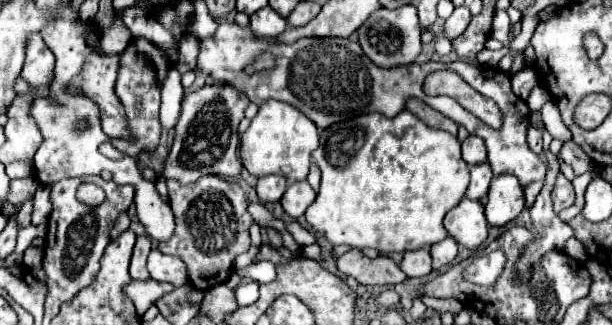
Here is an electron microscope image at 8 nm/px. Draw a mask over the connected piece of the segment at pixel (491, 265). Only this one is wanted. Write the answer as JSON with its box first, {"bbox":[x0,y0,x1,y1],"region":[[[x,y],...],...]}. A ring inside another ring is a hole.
{"bbox":[464,251,506,285],"region":[[[492,251],[486,255],[476,257],[464,271],[464,277],[468,277],[468,281],[478,283],[478,285],[492,285],[498,275],[502,273],[502,267],[506,263],[506,257],[502,251]]]}

